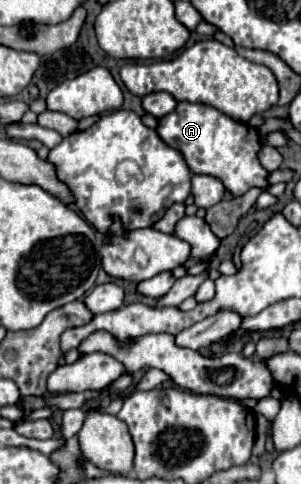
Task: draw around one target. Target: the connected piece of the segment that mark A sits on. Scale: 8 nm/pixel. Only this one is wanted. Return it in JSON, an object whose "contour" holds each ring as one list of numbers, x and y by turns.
{"contour":[[178,102,170,114,158,120,156,132,170,148,182,152,192,174,208,174,222,180,226,190,234,196,242,196,252,186,270,186,266,182,268,172,258,160,258,152,262,148,260,132,246,122,232,120,214,106]]}

